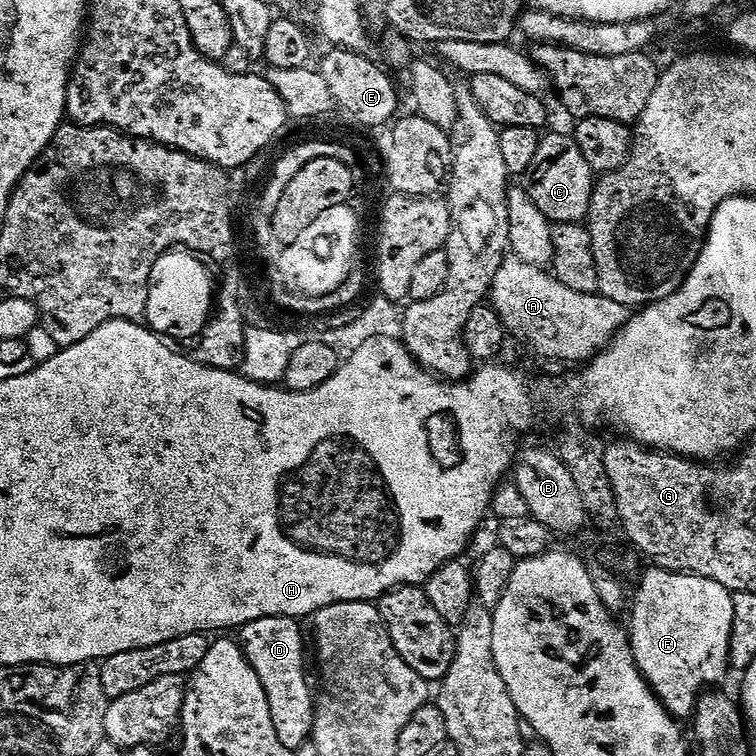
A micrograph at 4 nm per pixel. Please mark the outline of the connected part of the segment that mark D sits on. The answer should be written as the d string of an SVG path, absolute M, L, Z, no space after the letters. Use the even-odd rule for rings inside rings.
M263 616L243 625L238 632L239 643L248 655L250 666L266 690L278 738L282 738L287 748L293 750L310 740L316 717L314 692L312 696L308 676L304 673L304 632L300 624L299 619L291 616Z

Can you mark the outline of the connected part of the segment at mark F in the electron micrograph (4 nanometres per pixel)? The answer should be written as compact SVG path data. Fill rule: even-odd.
M652 566L637 586L630 600L632 628L630 639L636 664L645 680L652 686L660 703L673 718L691 717L696 703L705 691L720 686L730 673L730 634L734 626L734 602L732 593L718 582L705 576L694 576L690 572L669 572L668 569Z

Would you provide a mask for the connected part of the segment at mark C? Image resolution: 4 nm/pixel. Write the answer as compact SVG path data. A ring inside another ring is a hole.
M551 132L540 137L538 152L526 173L526 191L534 206L538 206L538 210L542 210L544 217L552 224L579 224L588 218L594 173L582 150L578 150L575 135Z

